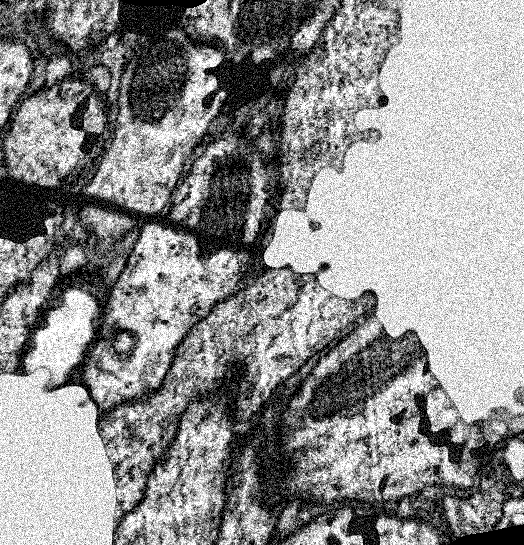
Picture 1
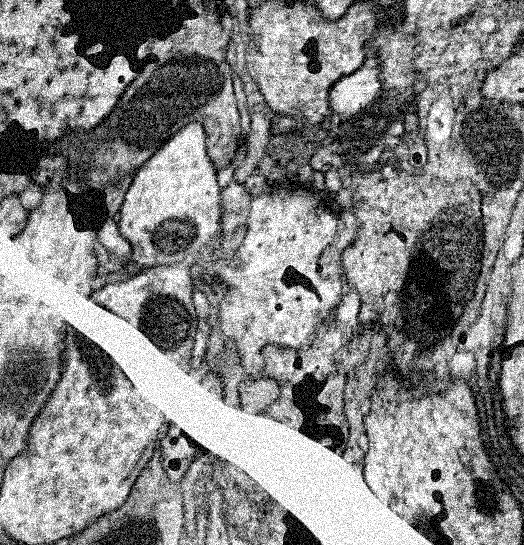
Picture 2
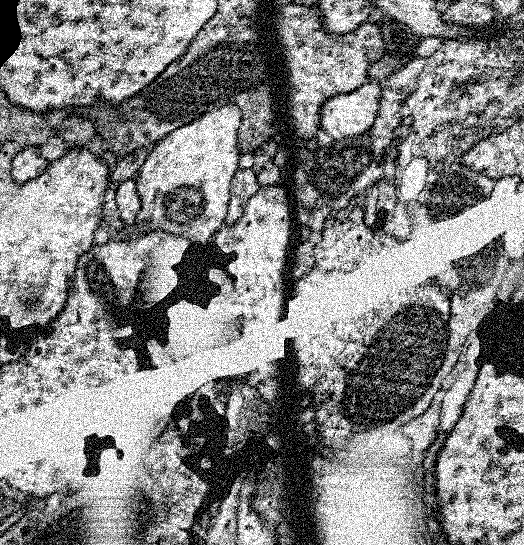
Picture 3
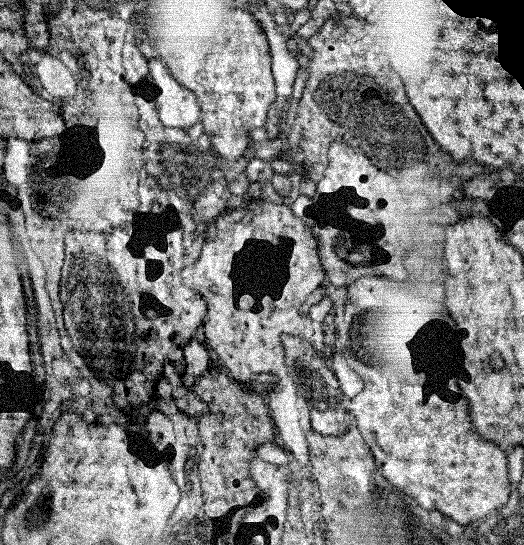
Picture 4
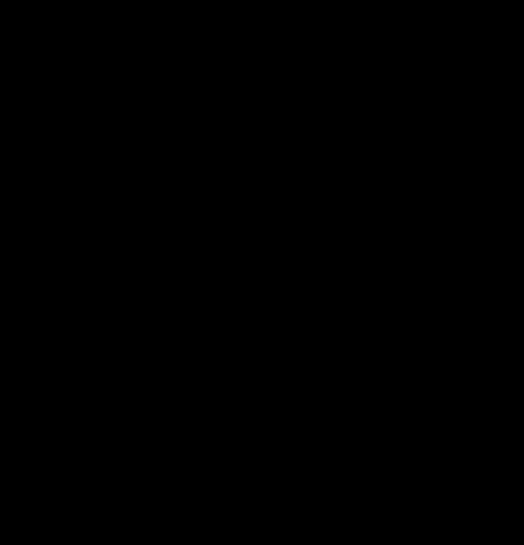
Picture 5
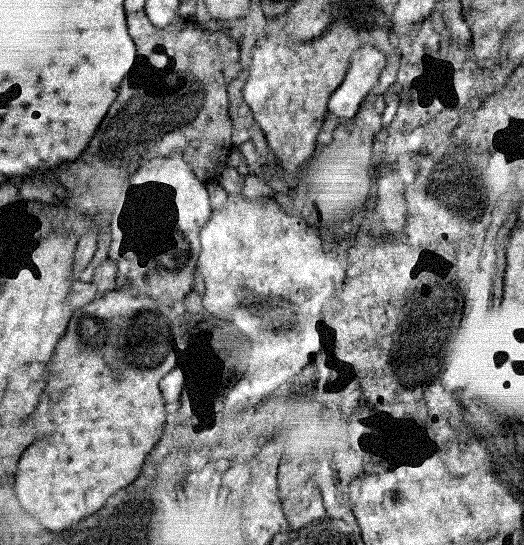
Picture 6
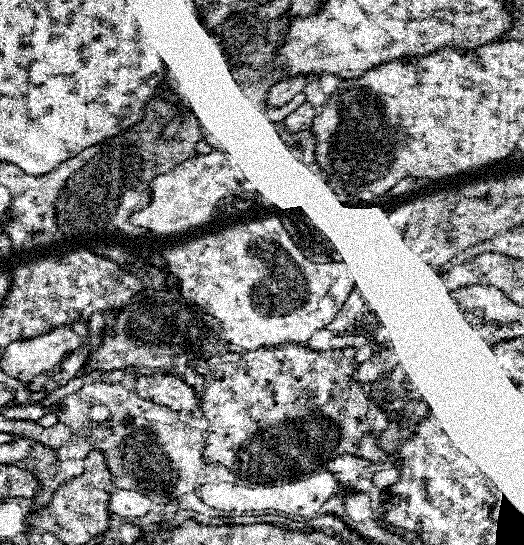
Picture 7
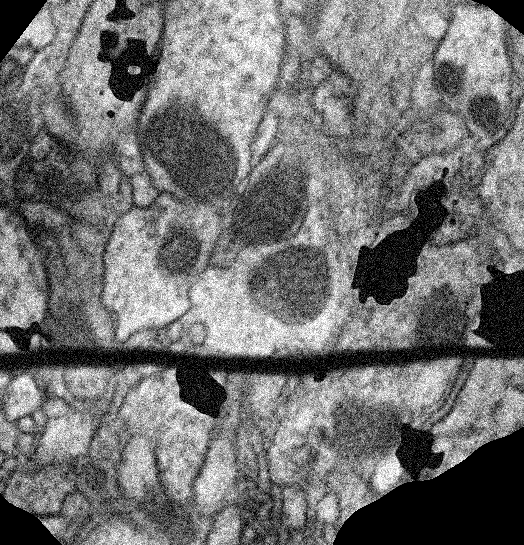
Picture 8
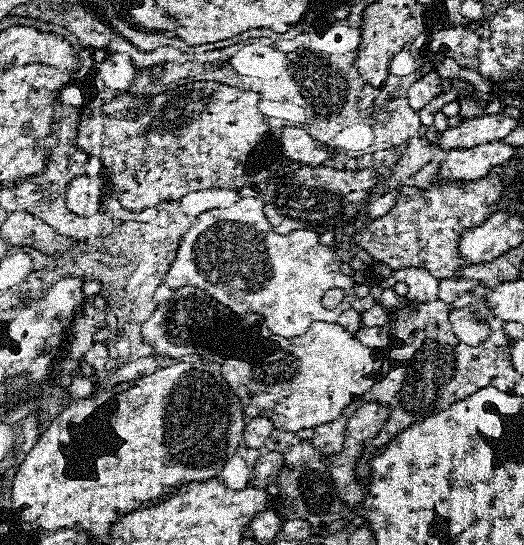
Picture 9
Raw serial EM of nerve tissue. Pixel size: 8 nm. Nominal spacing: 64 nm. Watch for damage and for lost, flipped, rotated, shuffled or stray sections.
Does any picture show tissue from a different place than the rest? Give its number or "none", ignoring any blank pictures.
1

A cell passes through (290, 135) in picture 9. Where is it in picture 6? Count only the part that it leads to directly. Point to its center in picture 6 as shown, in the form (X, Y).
(391, 209)

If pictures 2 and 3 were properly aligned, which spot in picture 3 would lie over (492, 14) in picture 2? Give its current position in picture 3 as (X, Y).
(497, 84)

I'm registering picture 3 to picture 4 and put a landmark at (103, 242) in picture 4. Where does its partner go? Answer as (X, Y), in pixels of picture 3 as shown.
(410, 298)

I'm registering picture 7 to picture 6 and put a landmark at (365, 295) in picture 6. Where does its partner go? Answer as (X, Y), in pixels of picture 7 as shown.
(257, 375)

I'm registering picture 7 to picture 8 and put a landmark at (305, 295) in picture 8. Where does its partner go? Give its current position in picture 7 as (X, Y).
(271, 300)

